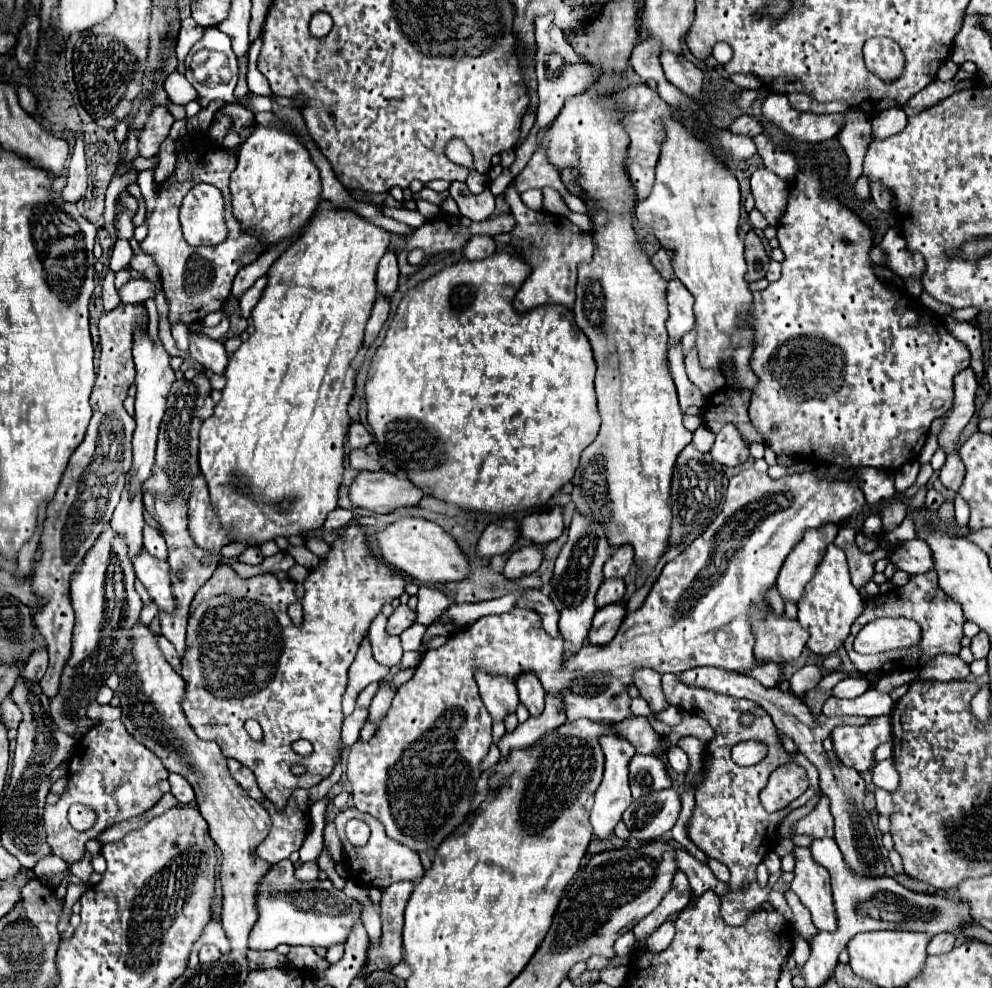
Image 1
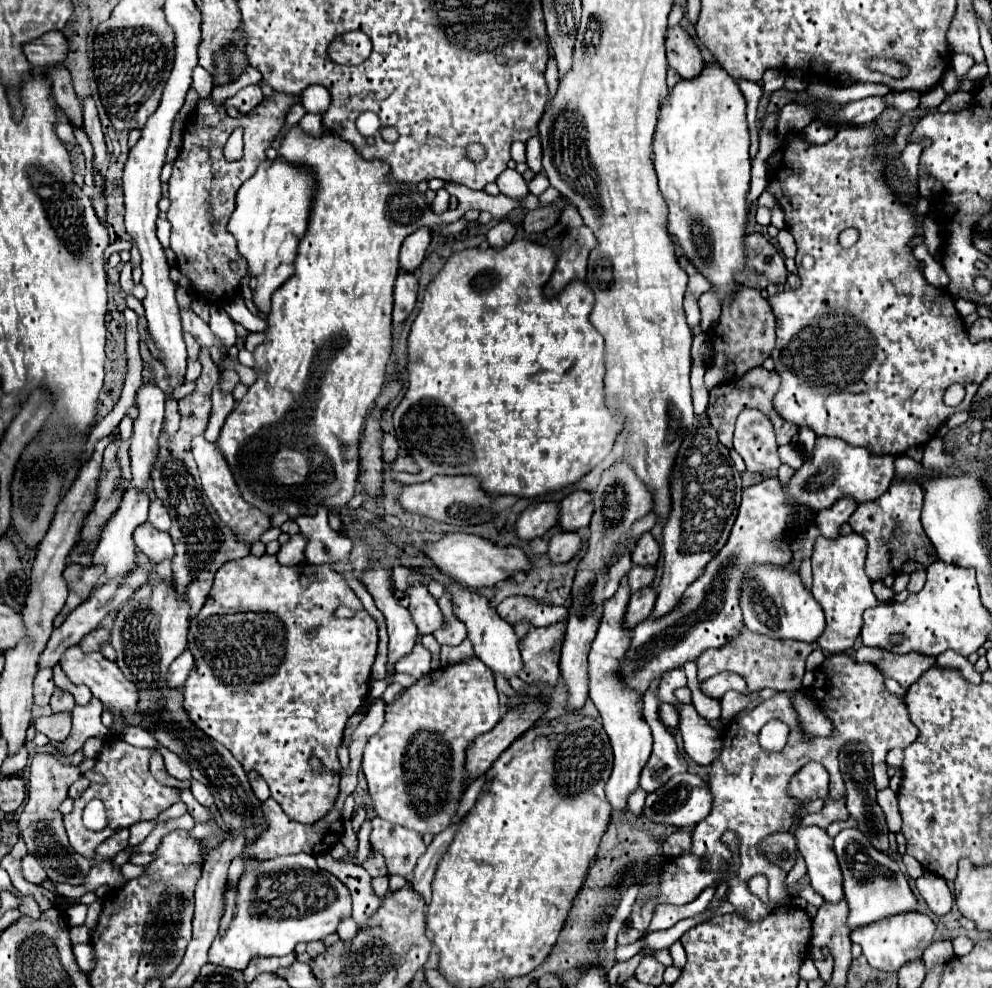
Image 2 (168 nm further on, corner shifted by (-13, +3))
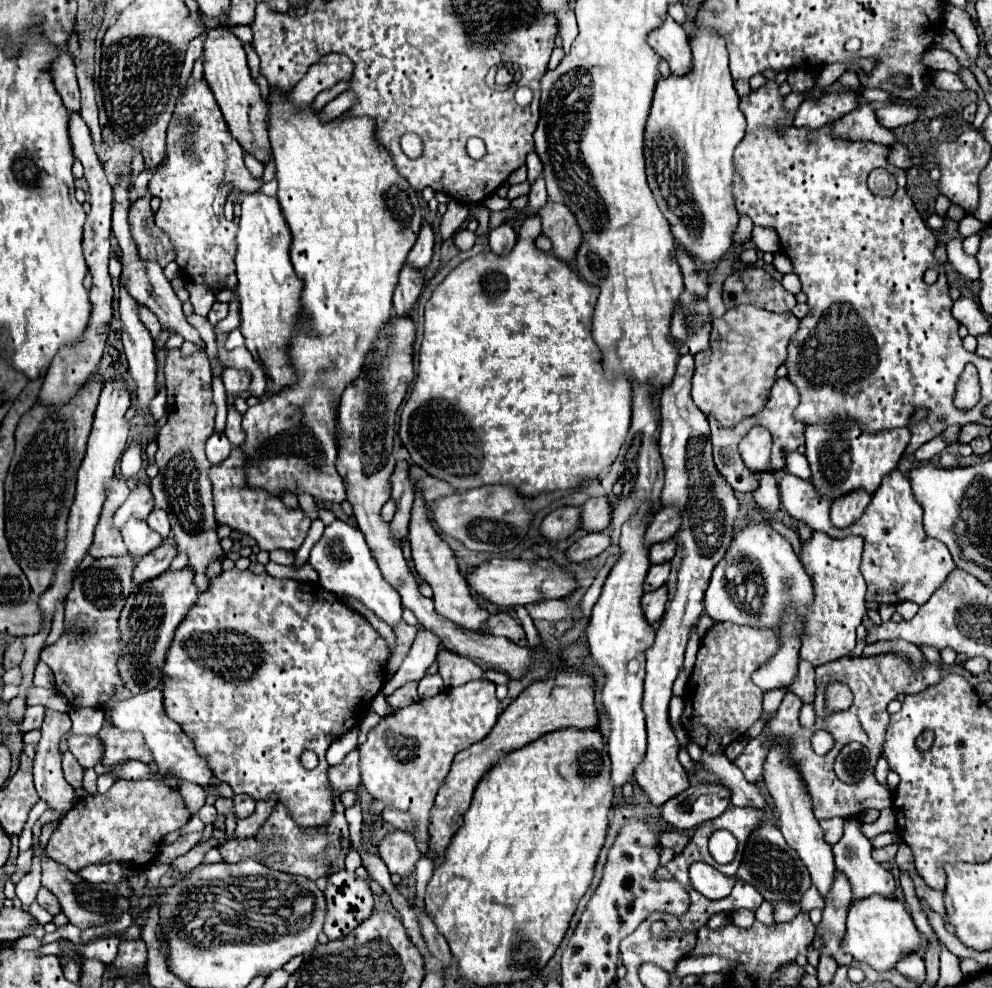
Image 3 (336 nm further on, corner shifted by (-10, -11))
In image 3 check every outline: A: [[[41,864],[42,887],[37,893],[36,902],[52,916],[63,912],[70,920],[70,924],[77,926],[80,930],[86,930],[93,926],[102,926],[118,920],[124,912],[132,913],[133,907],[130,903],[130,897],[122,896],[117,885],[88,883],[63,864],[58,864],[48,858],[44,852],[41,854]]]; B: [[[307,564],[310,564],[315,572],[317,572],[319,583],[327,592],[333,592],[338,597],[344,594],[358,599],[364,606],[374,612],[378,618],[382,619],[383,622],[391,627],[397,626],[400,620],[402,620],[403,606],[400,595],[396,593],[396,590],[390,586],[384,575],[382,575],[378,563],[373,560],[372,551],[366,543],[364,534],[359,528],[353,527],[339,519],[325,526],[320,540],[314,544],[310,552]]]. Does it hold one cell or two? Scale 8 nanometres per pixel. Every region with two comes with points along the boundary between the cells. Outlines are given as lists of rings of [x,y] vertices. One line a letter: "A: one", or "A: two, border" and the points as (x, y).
A: two, border (42, 887), (53, 893), (62, 911)
B: one

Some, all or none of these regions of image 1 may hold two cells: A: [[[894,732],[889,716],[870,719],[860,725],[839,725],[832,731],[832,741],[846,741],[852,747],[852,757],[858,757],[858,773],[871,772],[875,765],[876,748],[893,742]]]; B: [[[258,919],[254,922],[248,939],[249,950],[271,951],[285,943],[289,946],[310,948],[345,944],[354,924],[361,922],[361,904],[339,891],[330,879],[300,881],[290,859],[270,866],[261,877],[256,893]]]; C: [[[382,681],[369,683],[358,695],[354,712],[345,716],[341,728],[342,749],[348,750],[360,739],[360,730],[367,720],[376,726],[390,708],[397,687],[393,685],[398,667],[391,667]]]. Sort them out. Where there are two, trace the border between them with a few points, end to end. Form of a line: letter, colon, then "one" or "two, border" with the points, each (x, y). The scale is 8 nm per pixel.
A: one
B: one
C: two, border (379, 682), (368, 707), (368, 719)

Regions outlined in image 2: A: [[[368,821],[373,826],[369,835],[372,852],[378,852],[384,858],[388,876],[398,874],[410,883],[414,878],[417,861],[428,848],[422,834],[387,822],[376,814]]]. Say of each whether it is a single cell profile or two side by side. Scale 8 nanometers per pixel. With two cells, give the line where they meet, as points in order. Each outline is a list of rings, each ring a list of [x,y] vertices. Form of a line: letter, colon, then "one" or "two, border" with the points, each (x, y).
A: one

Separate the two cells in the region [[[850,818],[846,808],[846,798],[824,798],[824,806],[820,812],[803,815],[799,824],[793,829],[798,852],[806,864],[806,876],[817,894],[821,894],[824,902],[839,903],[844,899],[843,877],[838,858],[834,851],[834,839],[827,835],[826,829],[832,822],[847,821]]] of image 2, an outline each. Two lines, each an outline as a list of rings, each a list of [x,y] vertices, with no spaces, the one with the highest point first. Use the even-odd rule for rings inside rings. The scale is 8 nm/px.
[[[824,798],[824,806],[820,812],[803,815],[799,818],[800,827],[815,826],[826,830],[832,822],[847,821],[850,818],[846,808],[846,798]]]
[[[815,826],[793,829],[798,852],[806,864],[806,876],[824,902],[839,903],[844,899],[843,877],[834,851],[834,839],[826,830]]]

